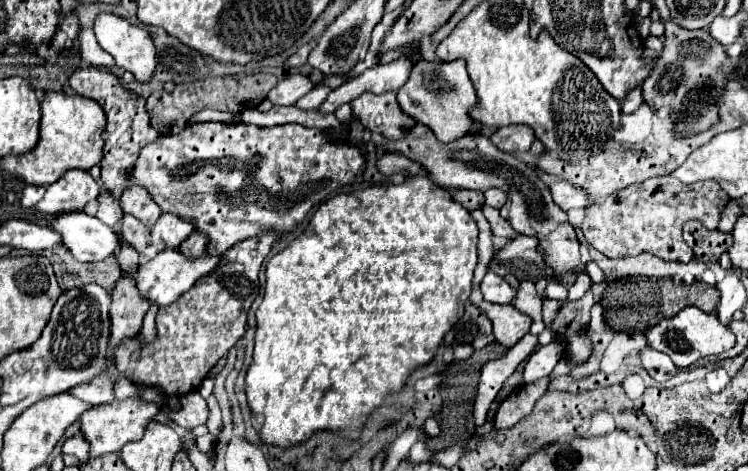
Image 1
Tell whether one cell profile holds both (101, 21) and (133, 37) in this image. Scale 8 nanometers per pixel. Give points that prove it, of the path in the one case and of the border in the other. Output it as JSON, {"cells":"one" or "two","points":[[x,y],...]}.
{"cells":"one","points":[[116,36]]}

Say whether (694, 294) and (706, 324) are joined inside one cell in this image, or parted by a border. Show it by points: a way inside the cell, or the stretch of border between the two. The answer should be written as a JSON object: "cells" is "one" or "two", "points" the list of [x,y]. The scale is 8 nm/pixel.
{"cells":"two","points":[[645,334],[650,328],[656,327],[662,320],[676,317],[676,314],[679,314],[684,308],[695,306],[708,314],[714,314]]}

